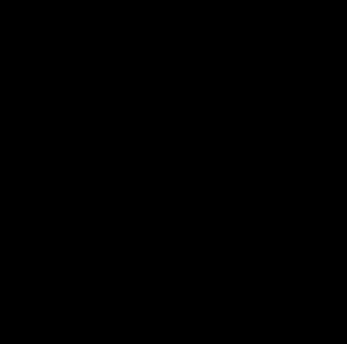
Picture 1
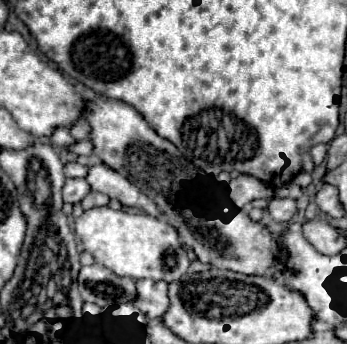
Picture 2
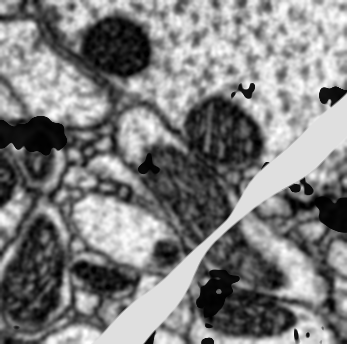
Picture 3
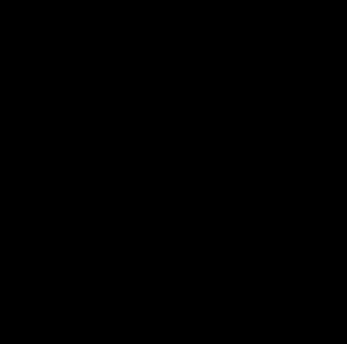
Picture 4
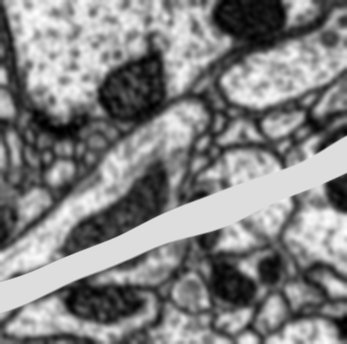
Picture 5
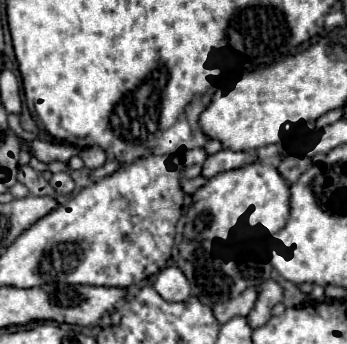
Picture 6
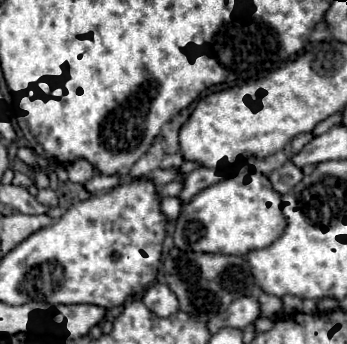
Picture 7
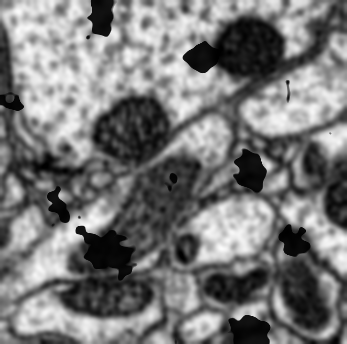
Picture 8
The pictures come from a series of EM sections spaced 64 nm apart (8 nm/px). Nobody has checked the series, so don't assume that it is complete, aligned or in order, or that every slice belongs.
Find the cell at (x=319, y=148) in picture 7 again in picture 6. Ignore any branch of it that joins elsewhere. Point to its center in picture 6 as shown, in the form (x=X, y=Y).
(x=345, y=131)

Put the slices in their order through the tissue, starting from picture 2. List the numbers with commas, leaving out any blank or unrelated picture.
2, 3, 8, 5, 6, 7

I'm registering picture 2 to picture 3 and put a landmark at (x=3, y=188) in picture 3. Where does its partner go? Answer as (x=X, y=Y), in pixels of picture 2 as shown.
(x=5, y=207)

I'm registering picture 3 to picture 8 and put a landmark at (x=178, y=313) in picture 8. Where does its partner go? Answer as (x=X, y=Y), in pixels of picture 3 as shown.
(x=183, y=327)

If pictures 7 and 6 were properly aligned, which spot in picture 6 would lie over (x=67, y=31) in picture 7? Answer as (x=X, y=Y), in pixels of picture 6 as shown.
(x=82, y=12)

